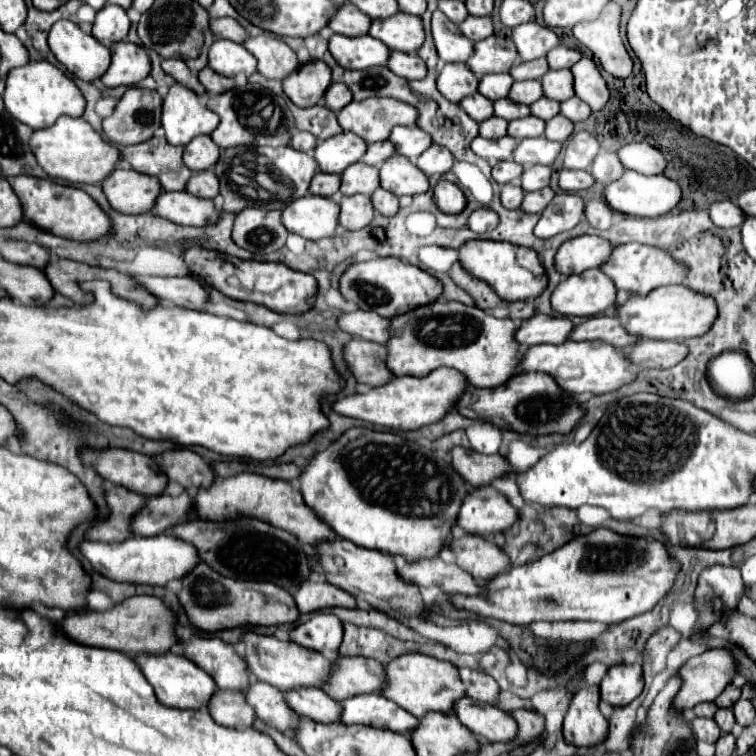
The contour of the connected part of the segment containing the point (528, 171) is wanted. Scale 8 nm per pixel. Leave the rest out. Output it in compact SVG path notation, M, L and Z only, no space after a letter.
M544 165L524 167L522 177L520 177L520 187L524 191L538 191L550 183L550 173L552 173L552 169L544 167Z

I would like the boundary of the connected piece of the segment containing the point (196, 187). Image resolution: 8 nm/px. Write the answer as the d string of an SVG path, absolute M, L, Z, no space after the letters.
M212 169L208 171L198 171L190 177L186 191L194 197L202 197L202 199L212 199L218 195L218 179L214 175Z

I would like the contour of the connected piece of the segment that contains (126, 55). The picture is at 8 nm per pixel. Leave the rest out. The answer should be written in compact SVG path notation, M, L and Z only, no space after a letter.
M120 41L112 45L112 63L108 71L100 77L106 87L132 87L150 73L150 59L146 49L130 41Z

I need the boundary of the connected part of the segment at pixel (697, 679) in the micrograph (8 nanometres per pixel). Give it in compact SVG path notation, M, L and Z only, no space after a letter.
M708 649L688 659L680 669L680 691L672 701L674 711L686 711L702 701L714 701L734 679L734 659L728 649Z

